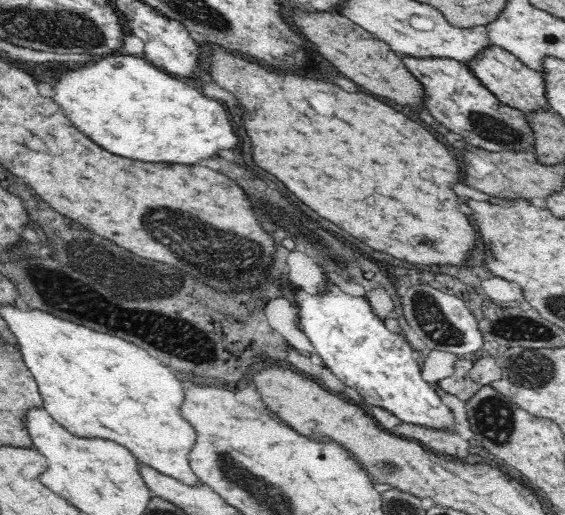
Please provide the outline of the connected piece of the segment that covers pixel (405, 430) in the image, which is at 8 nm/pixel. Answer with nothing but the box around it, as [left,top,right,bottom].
[388,422,471,460]

